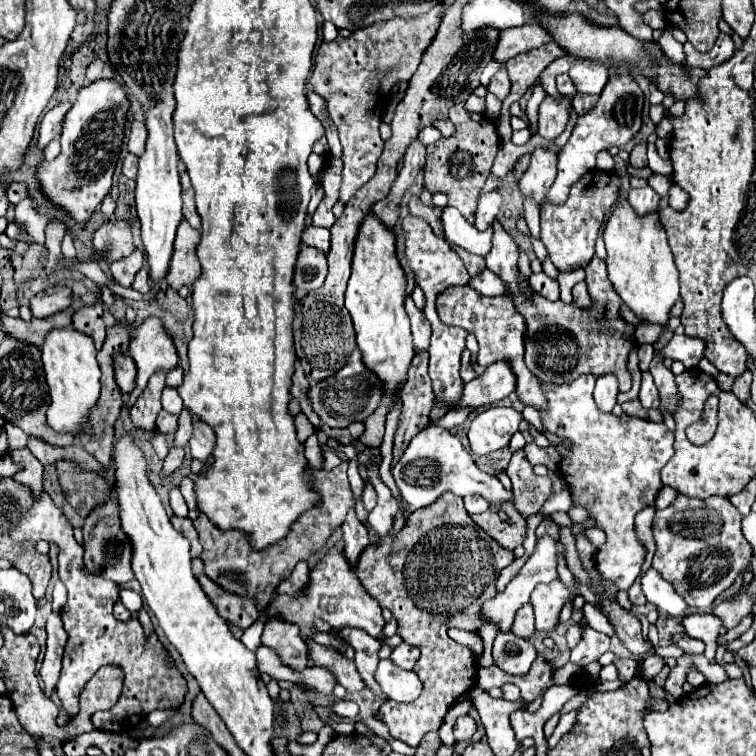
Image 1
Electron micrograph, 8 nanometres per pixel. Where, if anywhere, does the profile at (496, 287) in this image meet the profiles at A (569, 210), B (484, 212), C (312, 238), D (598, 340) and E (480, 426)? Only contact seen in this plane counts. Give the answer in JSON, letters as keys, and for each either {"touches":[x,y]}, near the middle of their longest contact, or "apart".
{"A":"apart","B":"apart","C":"apart","D":{"touches":[499,277]},"E":"apart"}

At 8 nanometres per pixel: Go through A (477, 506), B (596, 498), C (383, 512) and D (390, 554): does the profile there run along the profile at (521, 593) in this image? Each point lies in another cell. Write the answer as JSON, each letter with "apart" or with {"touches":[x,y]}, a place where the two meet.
{"A":"apart","B":"apart","C":"apart","D":{"touches":[482,605]}}

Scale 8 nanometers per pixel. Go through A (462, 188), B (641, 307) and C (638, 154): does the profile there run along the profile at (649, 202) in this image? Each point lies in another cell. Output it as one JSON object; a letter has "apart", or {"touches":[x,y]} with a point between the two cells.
{"A":"apart","B":{"touches":[635,210]},"C":"apart"}

